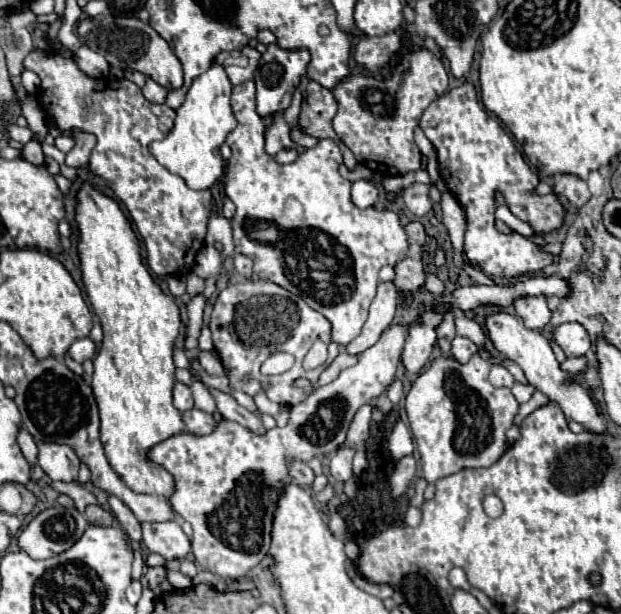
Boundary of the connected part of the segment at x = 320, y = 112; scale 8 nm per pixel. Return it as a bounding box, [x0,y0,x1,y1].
[298,84,356,168]

